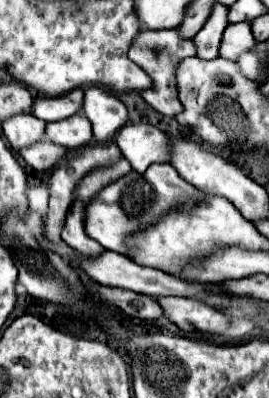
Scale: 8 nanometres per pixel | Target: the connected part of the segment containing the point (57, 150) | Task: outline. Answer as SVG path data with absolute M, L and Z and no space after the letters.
M38 141L32 147L20 151L24 161L36 171L50 171L50 169L54 169L54 165L58 165L58 161L66 153L68 153L66 147L60 147L60 145L52 143L52 141Z

